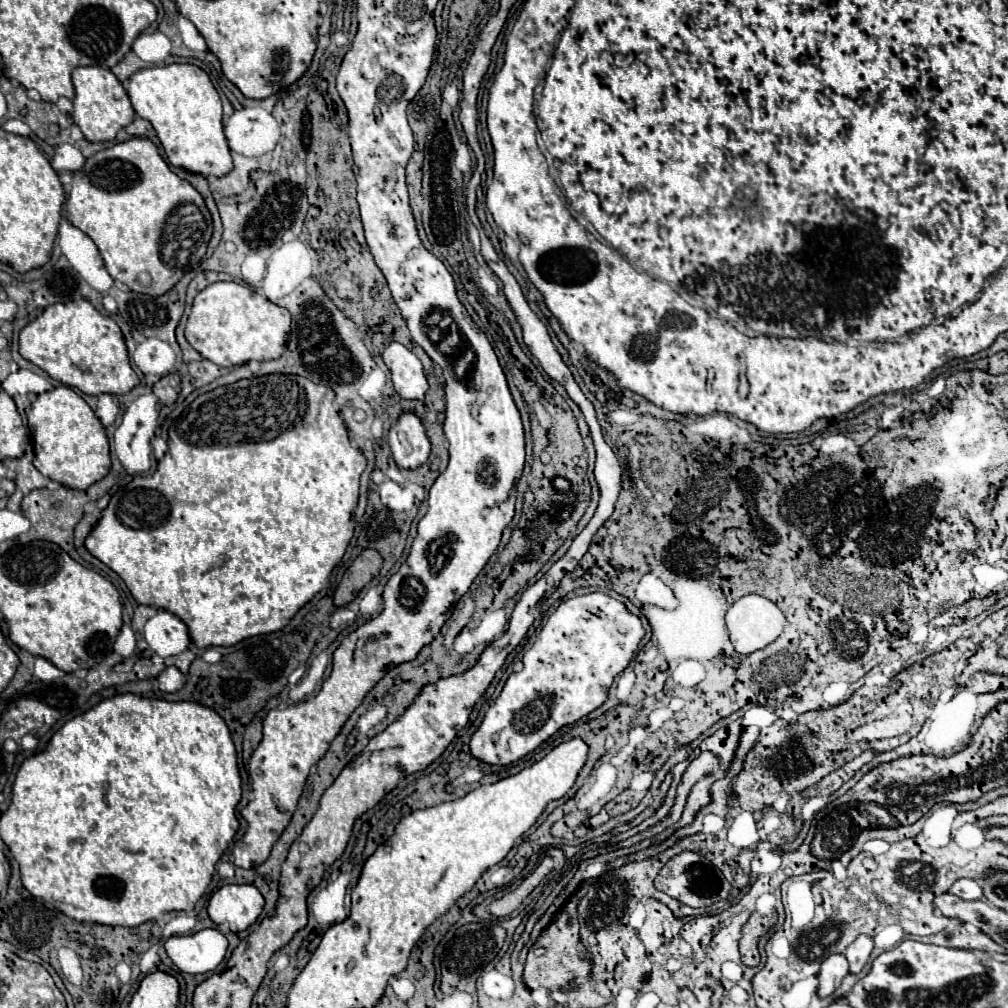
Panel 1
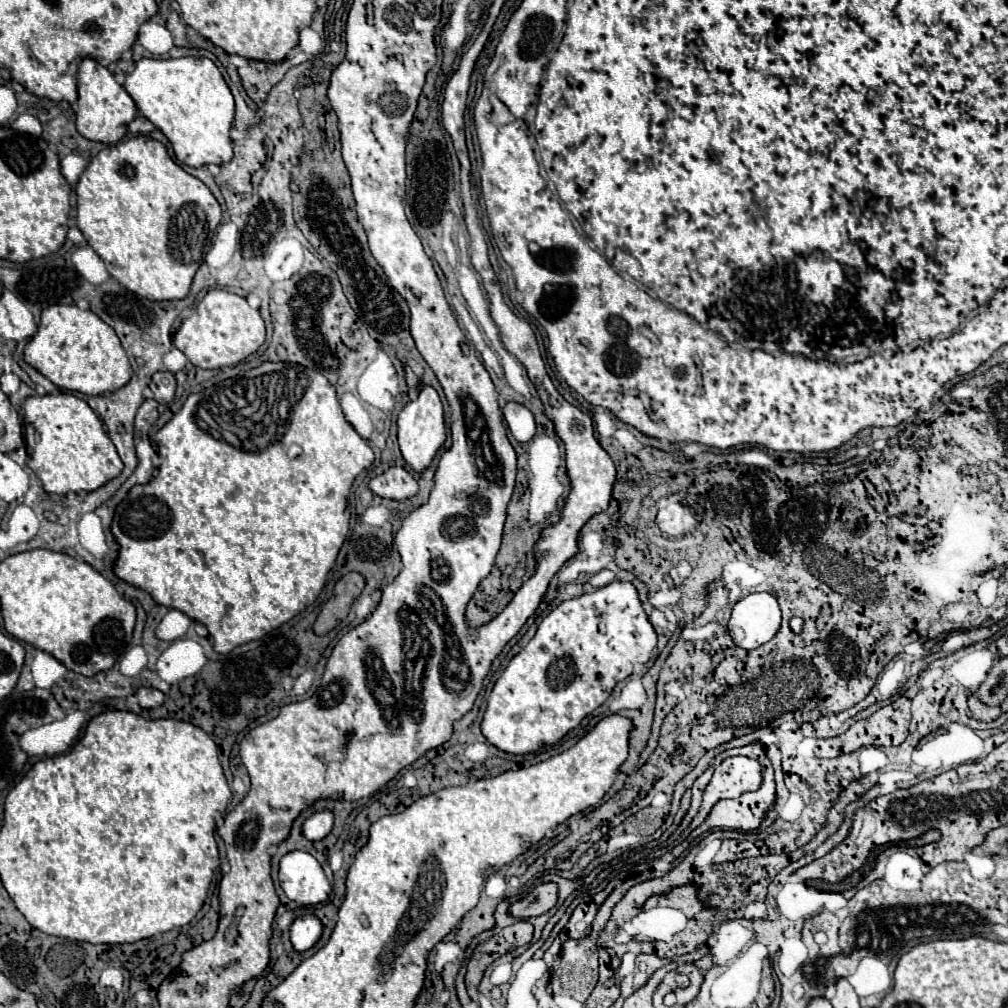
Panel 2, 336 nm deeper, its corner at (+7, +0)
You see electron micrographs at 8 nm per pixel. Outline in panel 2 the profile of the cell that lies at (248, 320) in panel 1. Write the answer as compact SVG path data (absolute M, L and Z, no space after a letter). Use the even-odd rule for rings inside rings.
M209 289L191 315L183 319L179 331L173 335L173 343L195 367L221 369L241 363L265 343L265 323L259 309L253 309L245 297L225 289Z

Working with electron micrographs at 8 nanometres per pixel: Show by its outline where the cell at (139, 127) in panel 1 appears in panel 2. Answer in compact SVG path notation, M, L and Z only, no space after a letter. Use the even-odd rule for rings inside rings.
M135 117L131 123L129 123L129 131L131 133L135 133L135 135L139 135L139 133L149 133L149 131L153 131L155 127L153 127L153 123L149 121L149 119L145 119L145 117Z

